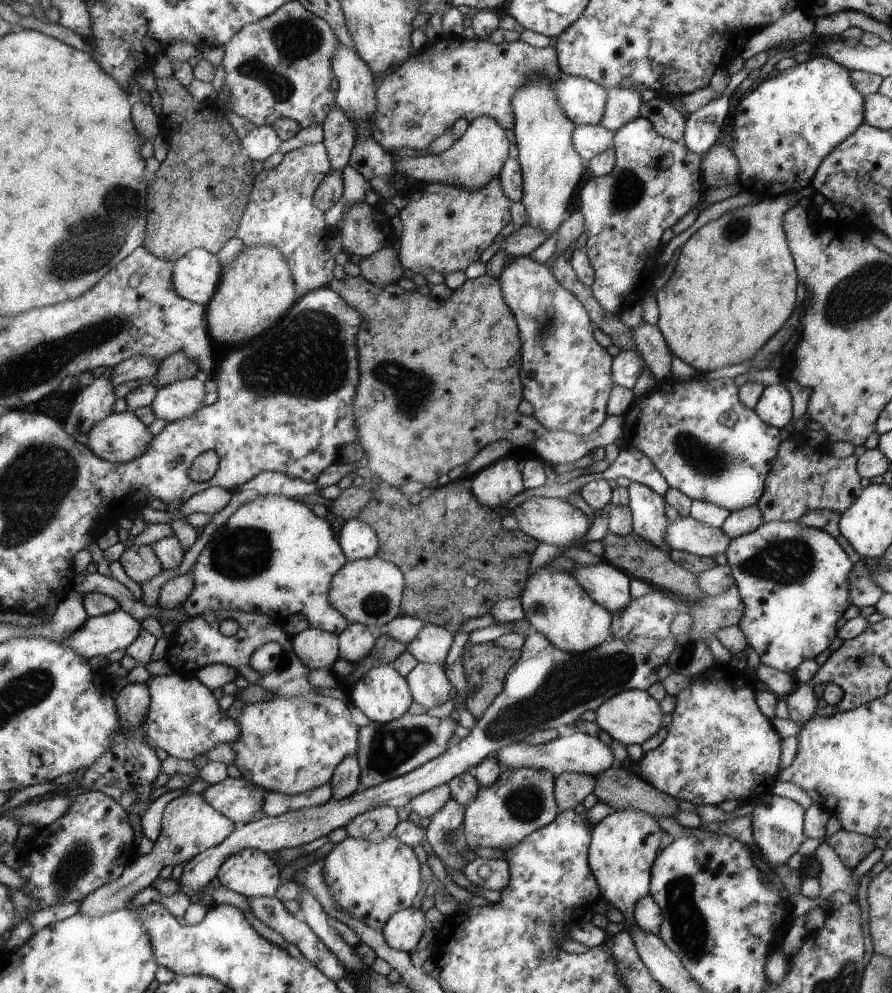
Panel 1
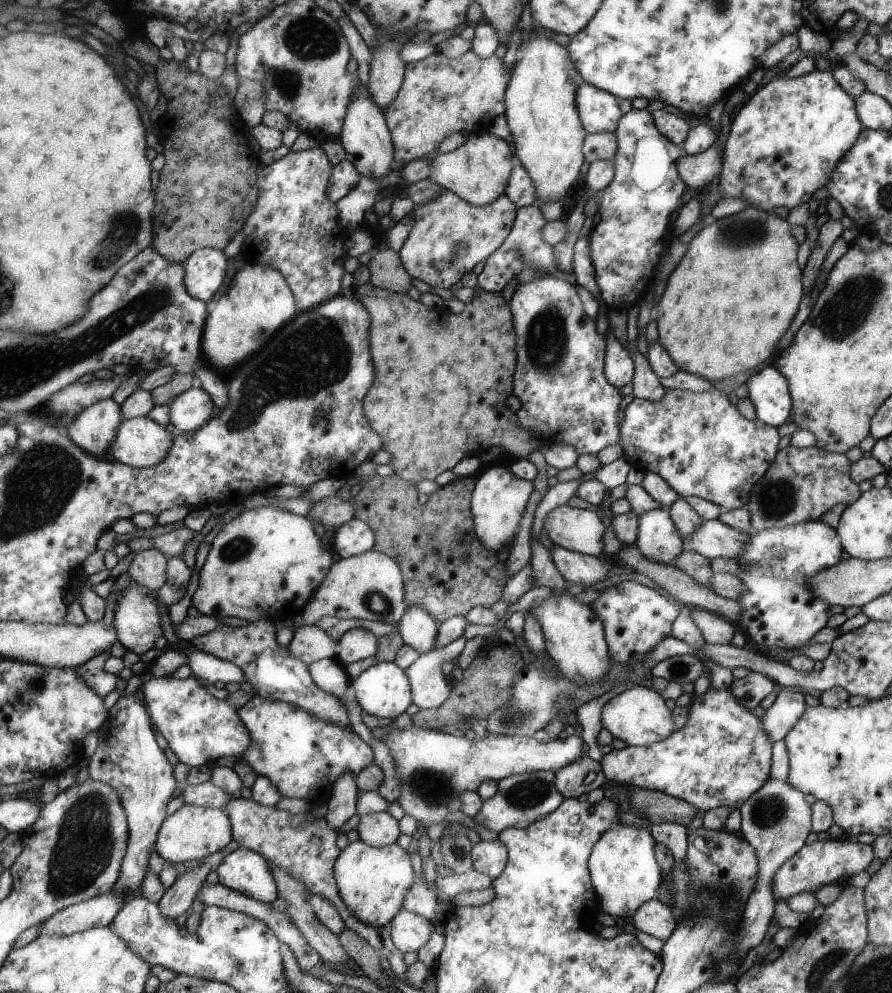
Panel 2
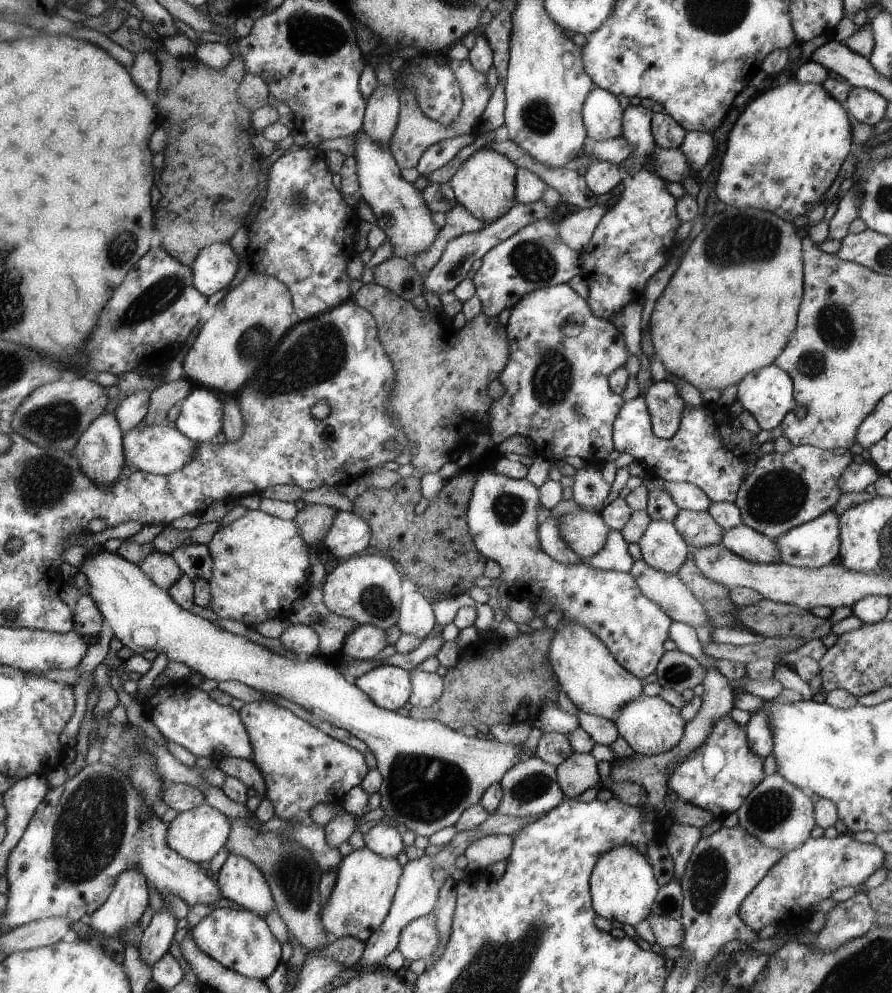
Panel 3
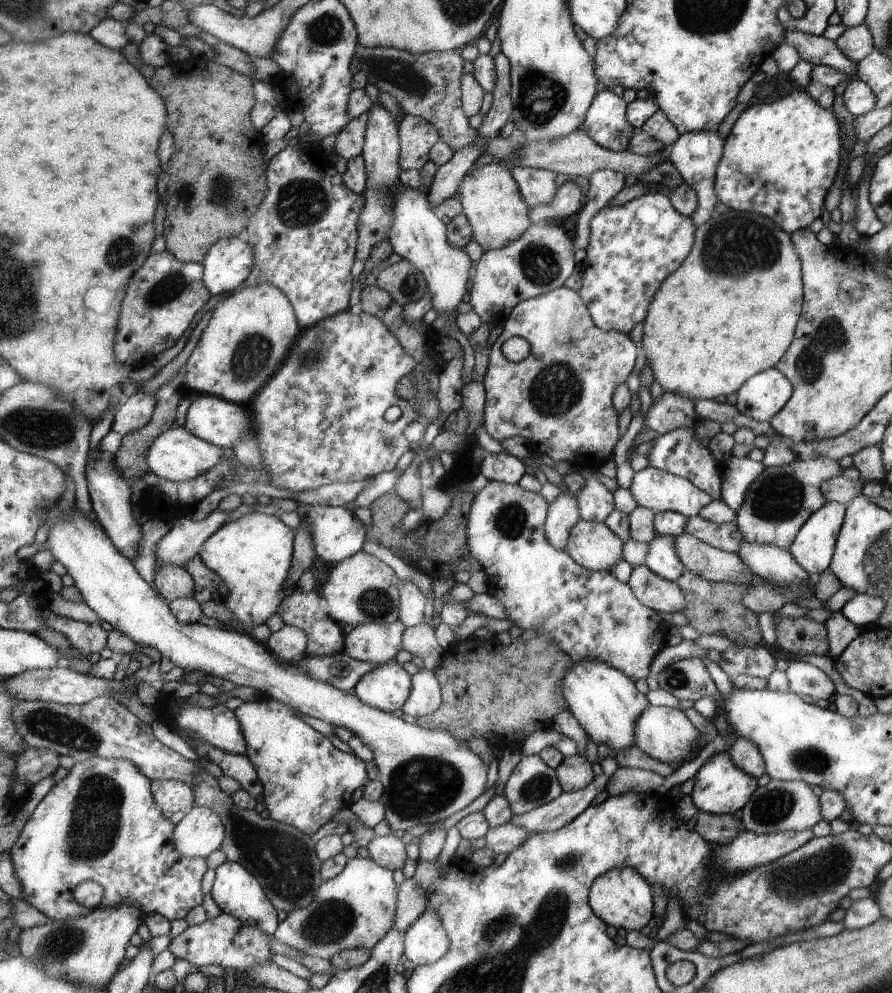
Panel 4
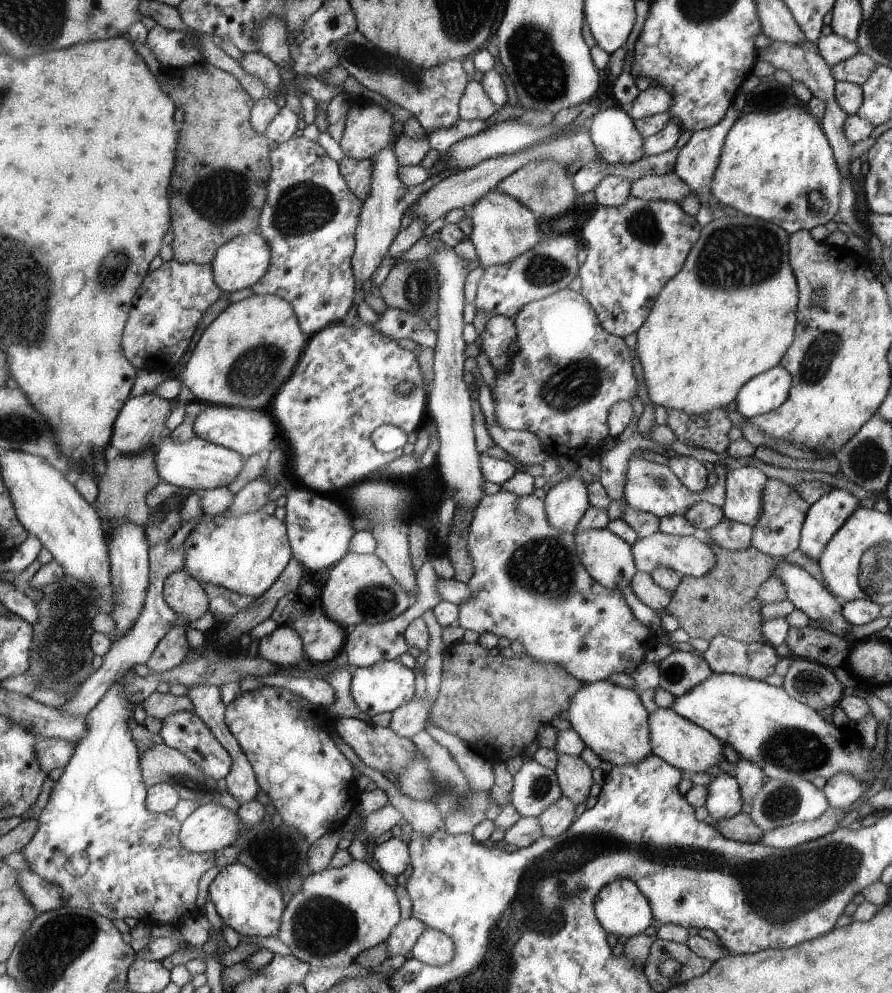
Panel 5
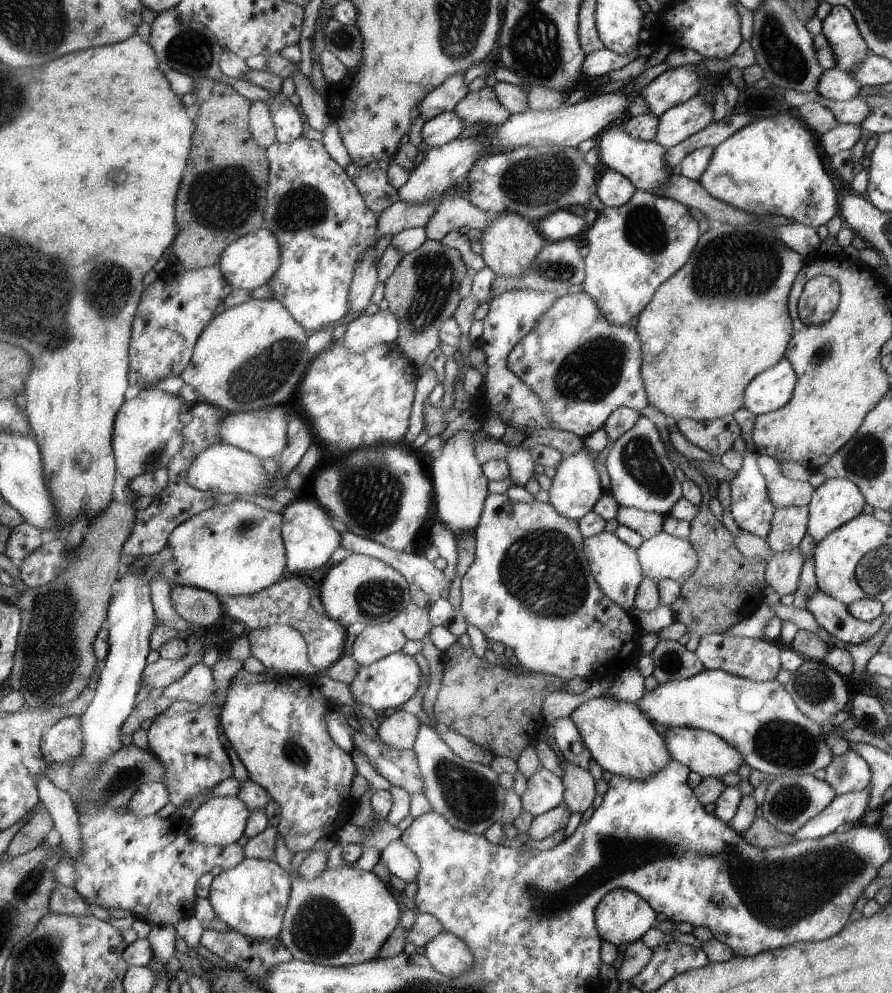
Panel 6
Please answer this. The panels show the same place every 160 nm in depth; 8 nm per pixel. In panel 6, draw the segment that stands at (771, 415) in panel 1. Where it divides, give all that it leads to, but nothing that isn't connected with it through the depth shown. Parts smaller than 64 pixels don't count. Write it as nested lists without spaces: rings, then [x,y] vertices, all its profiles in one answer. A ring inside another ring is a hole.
[[[783,357],[747,383],[742,406],[755,416],[777,410],[791,398],[796,382],[793,365]]]

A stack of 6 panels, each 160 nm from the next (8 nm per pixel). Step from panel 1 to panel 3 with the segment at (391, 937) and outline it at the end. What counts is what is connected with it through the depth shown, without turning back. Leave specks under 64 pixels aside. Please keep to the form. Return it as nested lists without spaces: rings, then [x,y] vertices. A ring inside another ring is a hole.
[[[431,911],[401,928],[396,949],[403,955],[403,959],[426,959],[437,946],[437,940],[439,934],[435,930],[435,914]]]

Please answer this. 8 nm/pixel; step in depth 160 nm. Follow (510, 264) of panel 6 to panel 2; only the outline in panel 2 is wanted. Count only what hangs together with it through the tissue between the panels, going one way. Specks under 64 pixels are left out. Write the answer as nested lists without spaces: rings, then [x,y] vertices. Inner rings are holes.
[[[469,133],[467,140],[451,152],[429,159],[429,180],[446,191],[453,192],[474,206],[485,206],[504,195],[510,181],[512,150],[509,142],[490,133]]]

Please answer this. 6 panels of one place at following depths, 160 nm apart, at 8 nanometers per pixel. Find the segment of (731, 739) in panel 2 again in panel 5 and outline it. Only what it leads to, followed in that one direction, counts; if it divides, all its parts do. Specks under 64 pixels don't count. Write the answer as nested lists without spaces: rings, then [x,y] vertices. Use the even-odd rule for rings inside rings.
[[[727,773],[714,777],[706,786],[705,808],[710,820],[721,820],[737,815],[741,810],[742,795],[735,777]]]

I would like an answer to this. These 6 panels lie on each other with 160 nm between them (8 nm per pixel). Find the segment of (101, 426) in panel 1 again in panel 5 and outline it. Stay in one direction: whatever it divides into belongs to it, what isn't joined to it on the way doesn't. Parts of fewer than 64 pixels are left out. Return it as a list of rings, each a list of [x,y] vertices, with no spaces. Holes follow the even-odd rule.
[[[171,435],[166,436],[158,446],[155,458],[164,482],[175,484],[183,490],[189,489],[201,493],[231,486],[241,474],[247,459],[244,454],[205,440],[199,435],[185,442],[176,441]]]

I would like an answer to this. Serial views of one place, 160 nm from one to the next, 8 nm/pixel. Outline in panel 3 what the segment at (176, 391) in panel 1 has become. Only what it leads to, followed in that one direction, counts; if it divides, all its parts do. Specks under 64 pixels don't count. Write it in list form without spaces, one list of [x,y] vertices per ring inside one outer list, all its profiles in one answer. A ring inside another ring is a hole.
[[[202,385],[196,386],[181,403],[177,428],[198,443],[215,440],[224,431],[223,397]]]

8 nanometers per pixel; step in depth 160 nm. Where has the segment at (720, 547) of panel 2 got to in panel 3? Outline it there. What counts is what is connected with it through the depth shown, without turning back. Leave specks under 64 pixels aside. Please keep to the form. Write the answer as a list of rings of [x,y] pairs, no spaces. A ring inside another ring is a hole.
[[[739,524],[728,530],[721,530],[721,540],[717,545],[742,557],[744,560],[759,563],[776,563],[777,550],[775,544],[767,536],[753,531],[751,528]]]

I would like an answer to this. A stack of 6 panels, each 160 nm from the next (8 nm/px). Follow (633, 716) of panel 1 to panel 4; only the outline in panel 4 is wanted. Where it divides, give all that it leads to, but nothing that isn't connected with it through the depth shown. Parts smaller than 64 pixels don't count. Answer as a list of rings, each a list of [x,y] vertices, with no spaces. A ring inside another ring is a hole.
[[[649,706],[638,717],[634,727],[634,746],[647,757],[653,758],[665,764],[687,763],[691,752],[698,747],[699,733],[695,726],[689,722],[685,714],[677,708],[665,706]]]

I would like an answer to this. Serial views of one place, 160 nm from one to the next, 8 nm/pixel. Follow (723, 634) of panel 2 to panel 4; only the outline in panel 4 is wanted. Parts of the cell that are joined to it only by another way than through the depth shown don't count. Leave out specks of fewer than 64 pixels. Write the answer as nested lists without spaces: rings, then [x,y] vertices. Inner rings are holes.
[[[638,565],[626,584],[634,590],[635,597],[654,612],[673,614],[683,612],[685,598],[674,581],[661,579],[645,565]]]

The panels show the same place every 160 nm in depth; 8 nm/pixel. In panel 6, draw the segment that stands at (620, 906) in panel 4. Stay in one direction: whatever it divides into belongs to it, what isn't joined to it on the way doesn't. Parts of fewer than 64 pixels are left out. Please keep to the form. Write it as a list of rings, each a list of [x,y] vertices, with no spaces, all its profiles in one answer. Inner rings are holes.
[[[628,889],[608,892],[597,904],[595,924],[605,942],[629,944],[641,938],[653,924],[655,912],[647,901]]]

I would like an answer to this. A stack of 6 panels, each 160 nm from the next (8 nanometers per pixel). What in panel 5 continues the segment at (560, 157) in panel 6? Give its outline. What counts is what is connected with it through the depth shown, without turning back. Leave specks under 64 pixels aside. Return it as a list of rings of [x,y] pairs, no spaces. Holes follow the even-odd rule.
[[[552,158],[535,159],[522,164],[516,171],[502,178],[495,186],[499,193],[505,193],[525,205],[532,213],[545,218],[559,216],[576,204],[578,199],[571,177],[565,173],[567,165]]]

